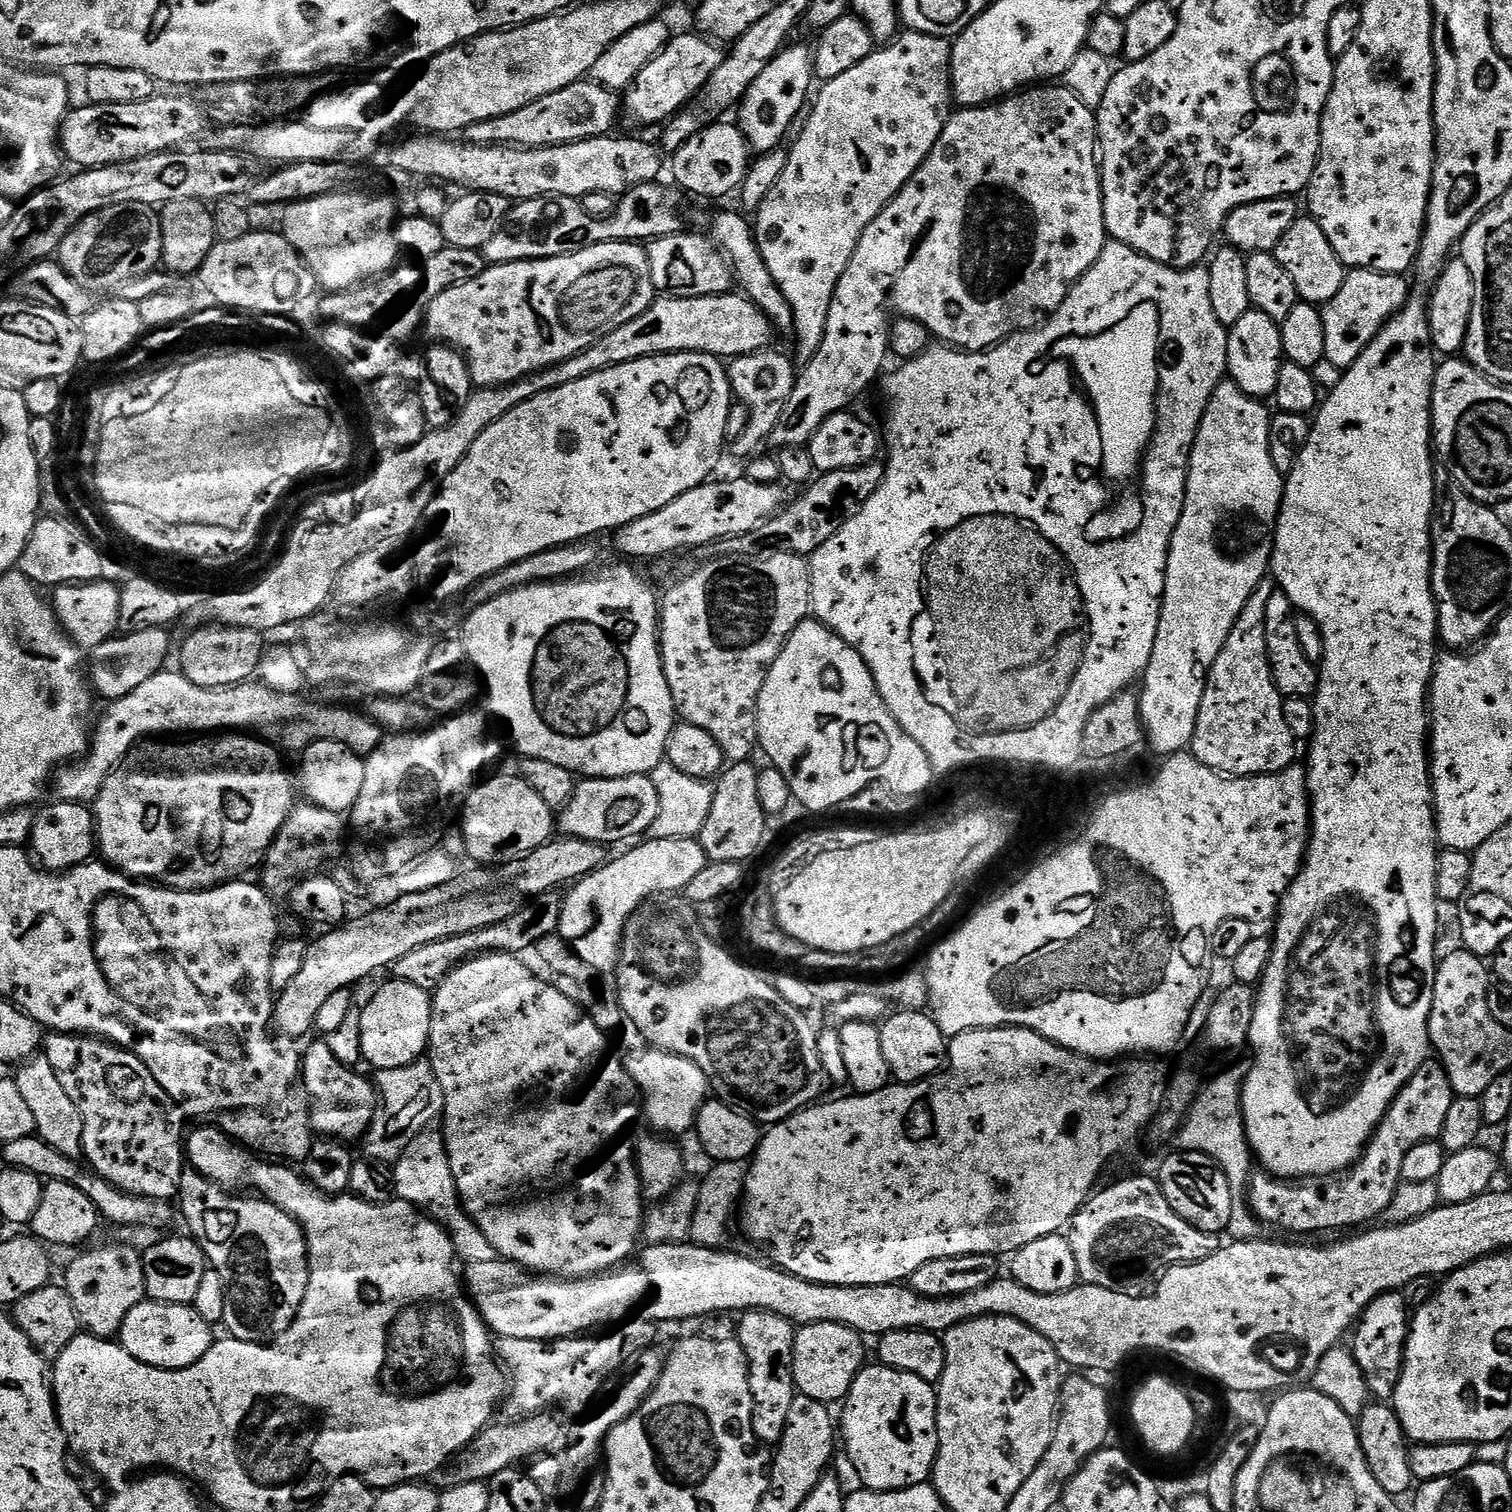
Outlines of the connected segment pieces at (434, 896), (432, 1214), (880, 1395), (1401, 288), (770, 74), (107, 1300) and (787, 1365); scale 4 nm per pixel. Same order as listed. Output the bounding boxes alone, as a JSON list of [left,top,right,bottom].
[[272,835,605,1037],[391,1126,498,1265],[842,1362,938,1492],[1320,268,1410,370],[738,44,814,154],[62,1242,144,1338],[738,1312,798,1446]]

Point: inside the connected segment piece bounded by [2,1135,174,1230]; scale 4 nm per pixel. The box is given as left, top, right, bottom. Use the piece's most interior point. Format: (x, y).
(36, 1156)

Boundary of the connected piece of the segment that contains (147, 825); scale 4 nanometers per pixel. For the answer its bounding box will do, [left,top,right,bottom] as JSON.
[94,734,298,892]

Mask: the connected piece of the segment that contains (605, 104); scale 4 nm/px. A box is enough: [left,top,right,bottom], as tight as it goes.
[462,82,622,148]

